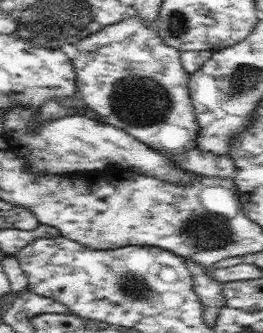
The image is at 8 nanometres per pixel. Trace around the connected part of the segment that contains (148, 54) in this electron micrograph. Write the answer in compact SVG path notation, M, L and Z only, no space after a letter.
M132 16L83 37L77 41L76 51L71 62L76 72L77 91L87 107L96 113L100 123L123 129L156 151L176 155L186 153L197 145L199 127L189 94L191 74L181 64L181 51L165 44L156 27L147 24L140 16Z

